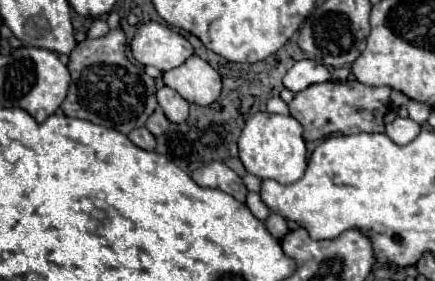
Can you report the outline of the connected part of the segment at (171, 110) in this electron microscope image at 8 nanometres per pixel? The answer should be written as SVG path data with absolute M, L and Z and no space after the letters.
M162 86L156 92L156 98L158 98L158 106L164 110L170 122L184 122L188 118L188 102L176 90Z

